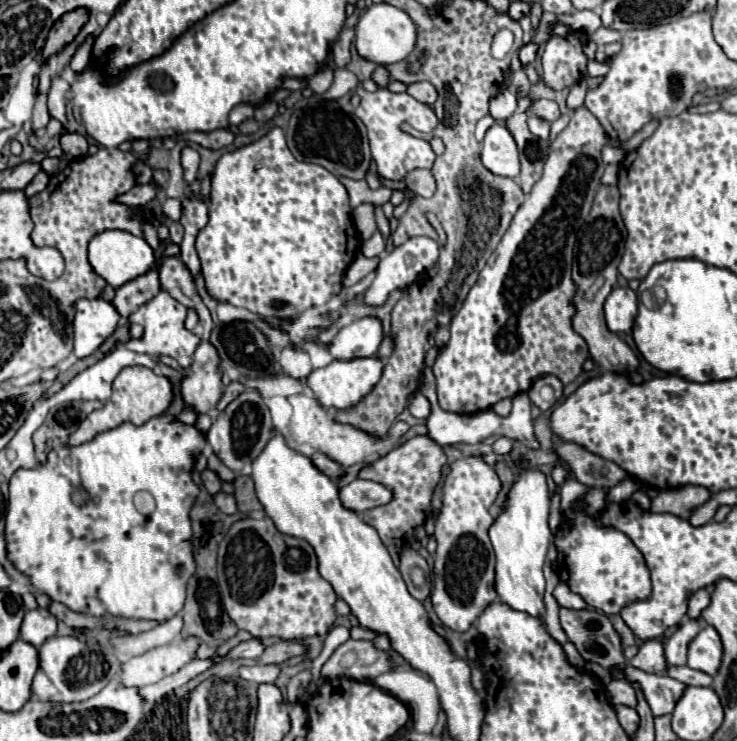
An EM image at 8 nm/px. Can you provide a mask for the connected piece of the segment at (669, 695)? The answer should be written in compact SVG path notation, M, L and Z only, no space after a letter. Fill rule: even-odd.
M628 665L628 669L624 673L612 673L618 679L630 679L630 681L638 681L642 685L644 697L652 709L654 717L662 717L674 711L680 695L684 695L686 685L668 677L668 675L648 675L640 669L634 669Z

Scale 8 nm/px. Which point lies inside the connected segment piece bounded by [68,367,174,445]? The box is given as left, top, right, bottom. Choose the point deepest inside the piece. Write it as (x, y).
(139, 393)

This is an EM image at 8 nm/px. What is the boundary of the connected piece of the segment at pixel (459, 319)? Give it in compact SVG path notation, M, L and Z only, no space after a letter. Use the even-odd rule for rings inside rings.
M586 107L574 109L570 123L552 141L540 181L516 211L488 267L482 269L482 275L470 289L462 309L452 319L450 341L442 347L432 367L432 371L438 373L438 403L444 411L486 411L500 399L528 391L542 375L556 375L564 385L568 385L582 373L582 365L588 359L588 347L572 327L572 317L576 315L576 307L572 303L576 295L576 283L572 283L572 259L576 233L588 217L594 195L602 185L600 177L606 169L602 163L602 147L606 143L608 135Z

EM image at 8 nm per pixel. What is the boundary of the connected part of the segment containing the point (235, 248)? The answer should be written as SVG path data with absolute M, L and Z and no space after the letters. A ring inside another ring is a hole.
M274 127L260 141L234 153L224 153L218 159L212 175L210 221L196 235L202 275L214 299L264 317L300 315L308 307L324 305L342 289L340 281L350 261L354 261L356 249L358 231L344 185L320 165L296 161L286 145L282 129ZM274 301L286 303L286 309L272 309Z

